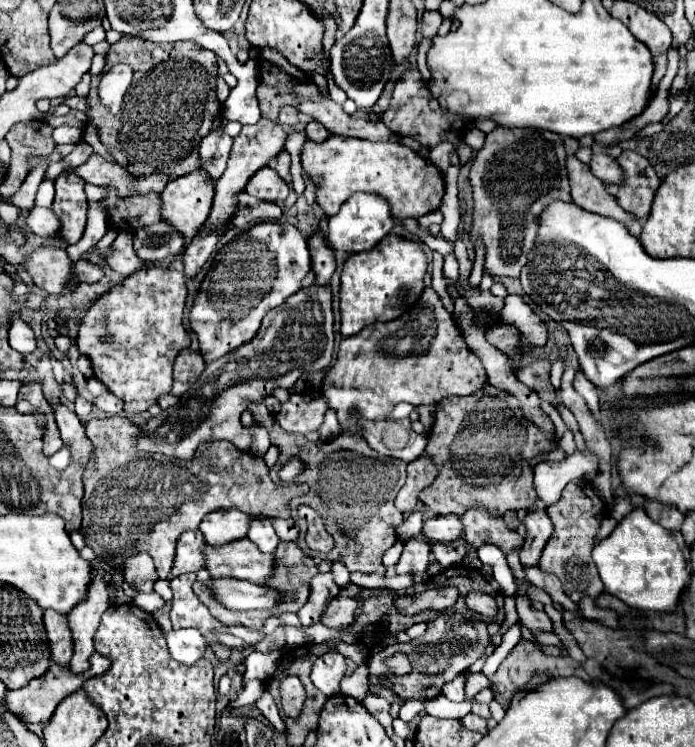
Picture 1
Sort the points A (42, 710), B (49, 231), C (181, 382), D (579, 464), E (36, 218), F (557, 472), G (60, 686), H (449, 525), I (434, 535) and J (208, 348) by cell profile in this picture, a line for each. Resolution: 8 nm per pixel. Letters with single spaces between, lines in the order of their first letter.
A G
B E
C
D F
H I
J

